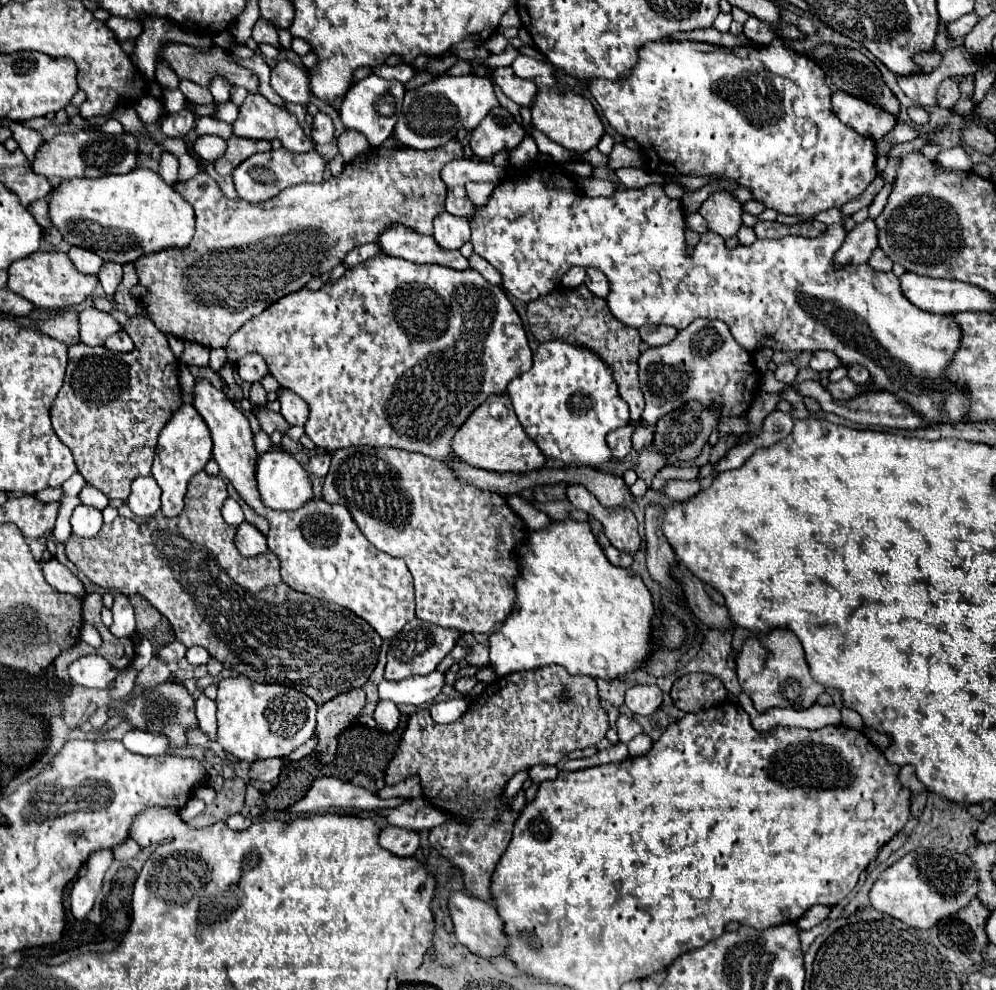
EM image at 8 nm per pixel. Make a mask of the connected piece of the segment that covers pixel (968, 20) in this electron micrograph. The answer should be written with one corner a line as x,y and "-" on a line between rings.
973,12
965,14
959,20
955,20
955,22
951,22
951,24
945,26
947,38
963,38
963,36
967,36
973,30
975,24
977,24
977,16

